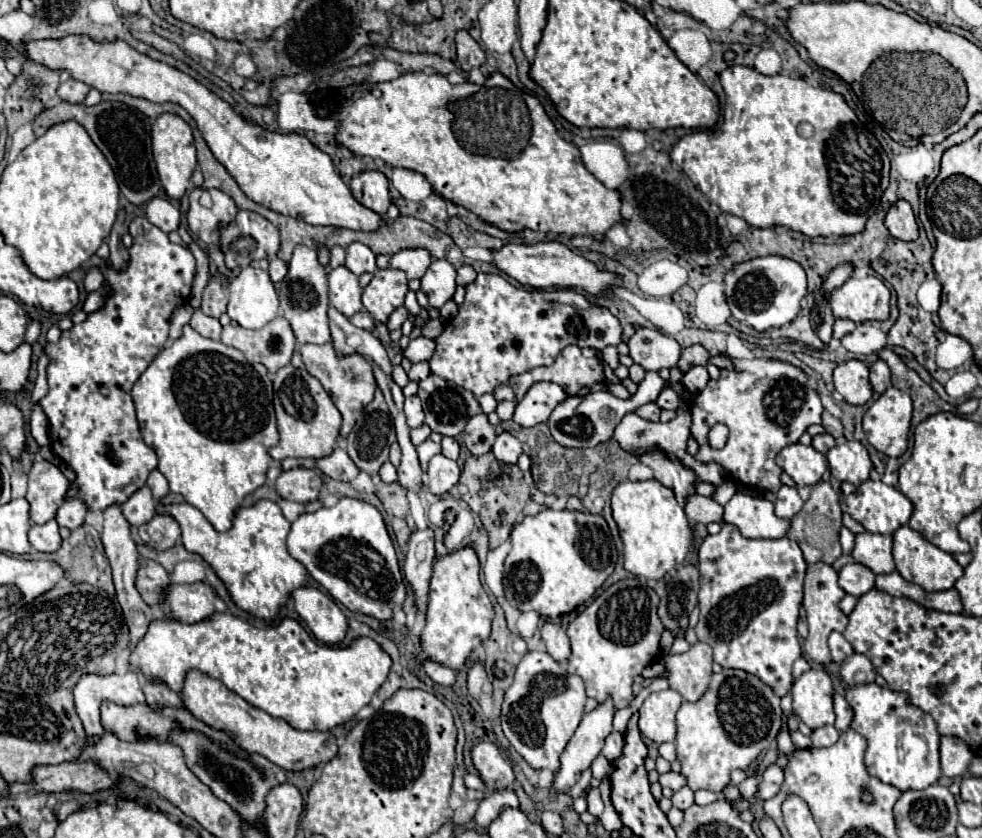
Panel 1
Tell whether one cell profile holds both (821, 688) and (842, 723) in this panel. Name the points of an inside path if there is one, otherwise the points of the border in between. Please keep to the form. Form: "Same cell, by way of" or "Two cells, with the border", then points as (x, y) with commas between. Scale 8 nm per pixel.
Two cells, with the border (834, 725), (836, 720), (836, 714), (834, 711), (833, 694), (836, 689)

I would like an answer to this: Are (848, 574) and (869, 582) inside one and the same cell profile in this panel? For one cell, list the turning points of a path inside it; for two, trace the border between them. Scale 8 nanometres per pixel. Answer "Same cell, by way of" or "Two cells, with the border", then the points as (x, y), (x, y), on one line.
Same cell, by way of (864, 572)

